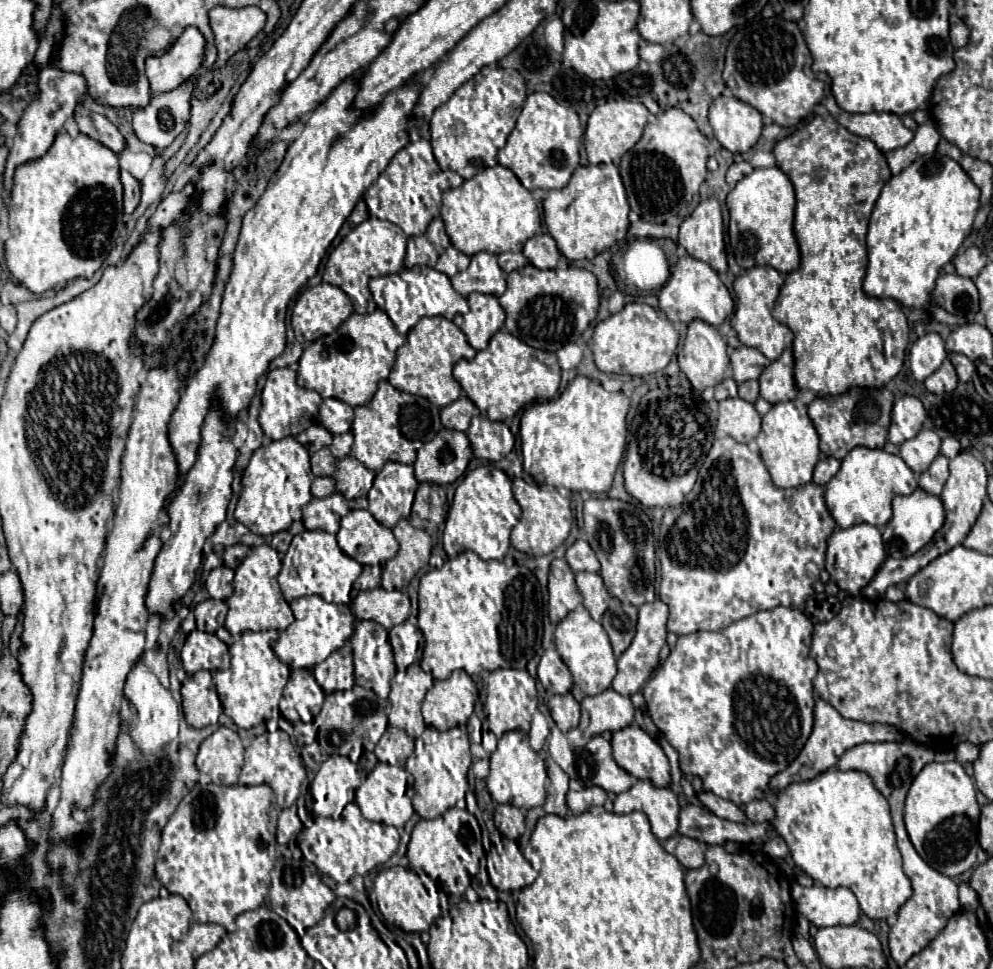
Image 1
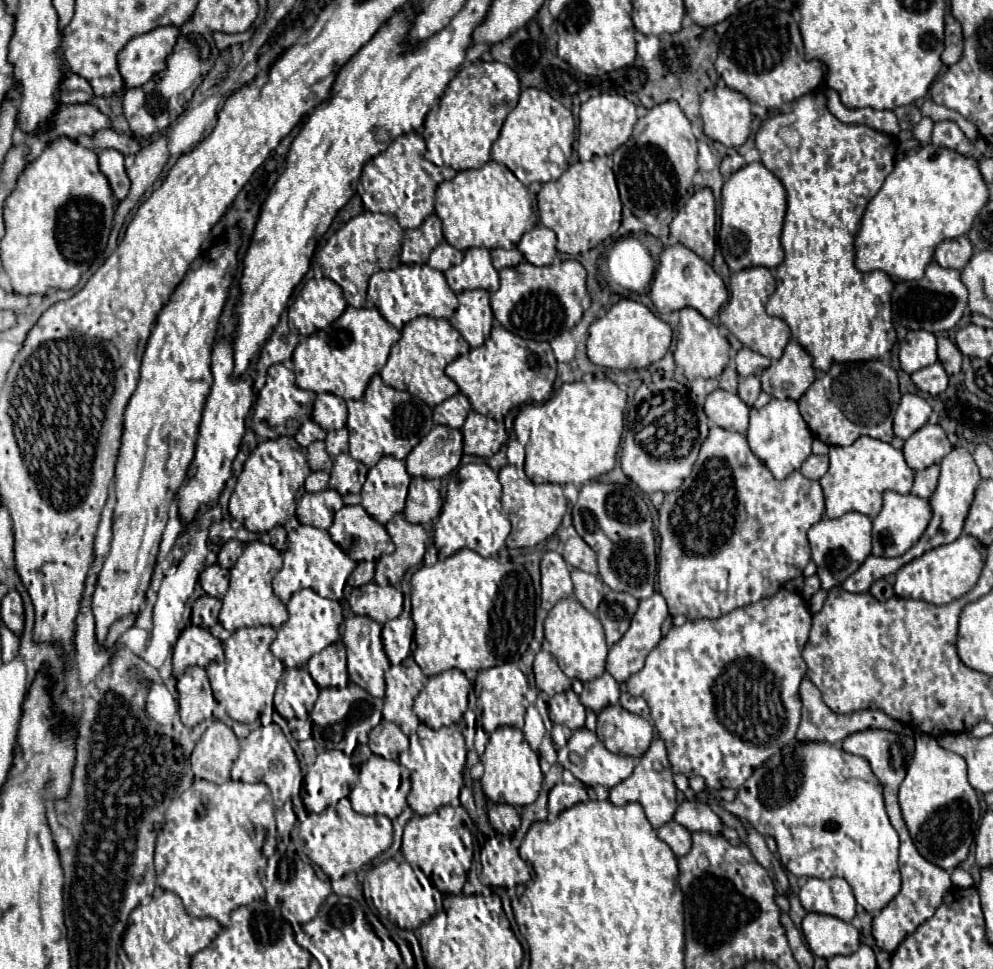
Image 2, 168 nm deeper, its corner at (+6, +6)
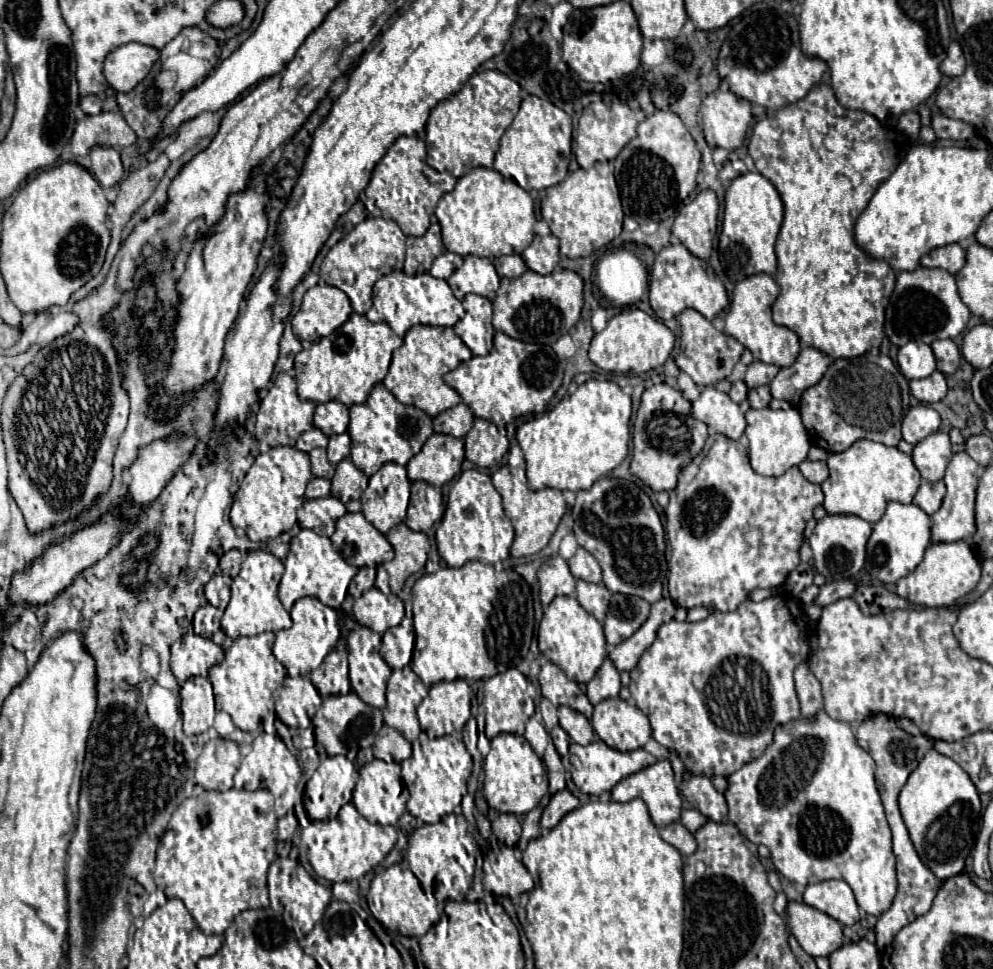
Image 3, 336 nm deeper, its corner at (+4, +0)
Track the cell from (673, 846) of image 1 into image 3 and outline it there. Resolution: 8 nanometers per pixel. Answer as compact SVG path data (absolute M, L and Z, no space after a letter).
M674 823L674 825L666 825L660 829L660 837L670 843L672 847L676 847L680 851L680 855L692 855L696 849L696 841L694 835L682 825L682 823Z

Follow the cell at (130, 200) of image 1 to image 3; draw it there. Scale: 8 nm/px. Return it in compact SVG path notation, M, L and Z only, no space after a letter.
M96 147L90 153L92 161L92 173L98 177L102 187L116 187L124 175L124 167L120 161L120 153L108 147Z

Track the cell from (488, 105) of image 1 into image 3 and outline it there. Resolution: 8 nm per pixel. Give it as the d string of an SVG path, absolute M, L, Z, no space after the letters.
M480 71L474 73L468 83L464 85L462 91L458 91L454 97L440 101L428 117L426 123L426 135L424 138L427 147L426 162L429 166L439 172L447 171L452 173L454 177L462 177L466 173L470 173L476 167L492 167L494 163L494 155L498 151L498 141L504 135L504 131L508 129L508 125L512 123L514 115L518 113L522 97L520 96L521 88L516 81L512 81L508 75L504 75L502 71Z

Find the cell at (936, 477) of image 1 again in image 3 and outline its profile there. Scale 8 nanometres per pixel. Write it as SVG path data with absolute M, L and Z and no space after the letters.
M922 481L918 493L914 495L914 505L922 507L928 515L932 515L932 513L942 505L942 497L944 497L944 493L946 493L944 481L936 481L936 483Z

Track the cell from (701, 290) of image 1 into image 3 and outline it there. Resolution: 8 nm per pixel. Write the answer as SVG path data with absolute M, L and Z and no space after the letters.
M678 243L678 245L670 245L662 249L656 255L652 275L650 275L650 305L656 317L662 321L678 317L688 307L696 309L708 321L712 321L718 313L722 313L730 305L730 301L714 269L706 261L694 257L682 243Z

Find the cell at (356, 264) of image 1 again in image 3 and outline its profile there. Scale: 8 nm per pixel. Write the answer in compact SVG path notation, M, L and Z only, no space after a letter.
M368 217L328 251L328 255L320 265L320 277L328 285L342 289L348 295L352 309L364 315L372 307L372 285L386 273L402 269L404 251L406 251L406 235L394 221Z

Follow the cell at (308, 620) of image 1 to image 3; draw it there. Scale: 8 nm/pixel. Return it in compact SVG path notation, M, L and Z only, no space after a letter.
M302 597L294 603L290 615L292 615L292 627L276 633L274 657L286 667L290 677L298 677L298 675L308 677L322 663L322 659L334 649L340 637L338 612L332 607L322 605L316 597Z

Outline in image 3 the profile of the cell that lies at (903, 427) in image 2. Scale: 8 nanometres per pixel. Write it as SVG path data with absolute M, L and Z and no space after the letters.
M928 405L910 407L910 411L902 421L902 439L906 443L916 445L930 433L938 431L938 425L940 425L940 415L932 407Z

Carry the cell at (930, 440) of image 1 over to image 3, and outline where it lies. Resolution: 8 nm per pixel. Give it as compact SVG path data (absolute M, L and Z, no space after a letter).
M936 431L922 439L918 445L914 445L912 461L920 475L926 481L940 481L944 477L944 469L952 457L952 445L950 437L944 431Z

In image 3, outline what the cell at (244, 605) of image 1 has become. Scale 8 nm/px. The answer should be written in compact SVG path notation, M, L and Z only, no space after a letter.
M250 551L242 561L242 569L238 577L232 581L232 599L222 615L222 631L236 639L242 635L258 635L264 631L280 631L290 629L292 619L290 613L282 607L278 599L278 583L284 573L284 563L274 557L270 551Z

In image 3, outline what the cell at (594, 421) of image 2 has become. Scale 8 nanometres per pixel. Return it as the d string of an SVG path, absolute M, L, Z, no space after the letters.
M590 379L554 409L526 421L518 427L516 439L524 451L530 489L590 489L596 479L606 477L628 455L630 415L630 397L616 383Z

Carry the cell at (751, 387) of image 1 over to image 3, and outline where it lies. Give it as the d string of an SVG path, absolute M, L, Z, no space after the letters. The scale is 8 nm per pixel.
M760 385L760 387L754 387L748 391L748 403L752 409L764 409L770 403L770 399L772 399L772 395L766 385Z

